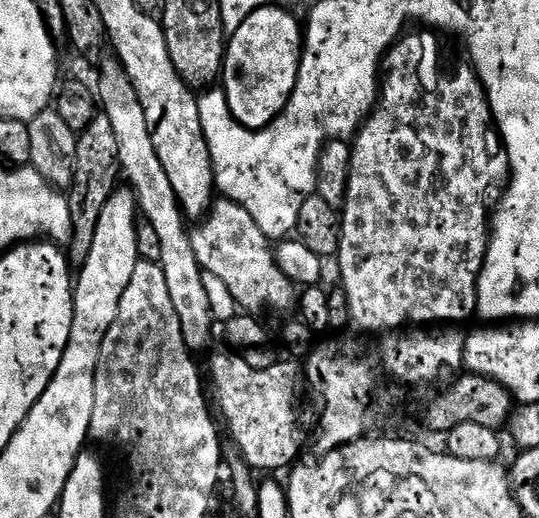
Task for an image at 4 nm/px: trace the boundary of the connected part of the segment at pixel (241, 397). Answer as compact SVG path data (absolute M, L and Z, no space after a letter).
M221 347L221 350L214 355L209 361L209 373L207 369L207 381L213 384L213 393L211 389L211 401L215 406L216 412L221 412L220 420L226 421L229 424L229 433L233 437L233 441L237 444L236 452L239 454L242 461L254 471L260 471L260 469L285 469L288 470L290 466L298 460L297 456L301 453L301 448L305 445L305 437L301 434L301 425L297 422L297 377L299 381L299 365L296 360L285 359L280 363L272 365L270 369L256 369L255 367L247 367L247 363L243 363L243 359L238 353L230 351L228 348Z

